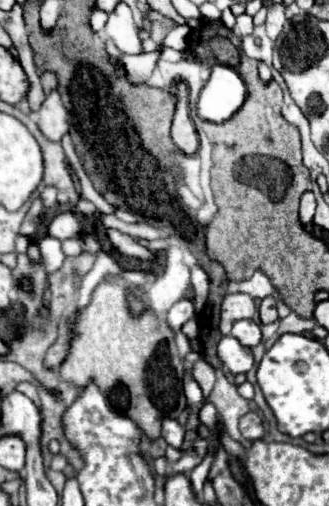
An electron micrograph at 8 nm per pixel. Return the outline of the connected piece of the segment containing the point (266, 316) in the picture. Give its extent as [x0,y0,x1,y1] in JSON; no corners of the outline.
[260,298,278,324]

